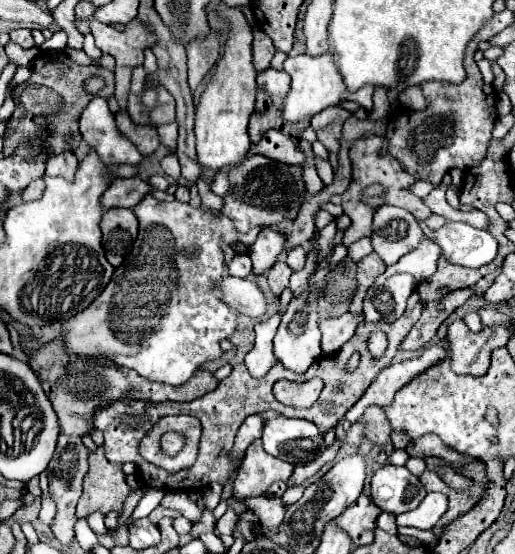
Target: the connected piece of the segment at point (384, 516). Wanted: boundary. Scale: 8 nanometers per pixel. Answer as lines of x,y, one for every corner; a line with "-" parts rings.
382,512
378,516
378,528
382,528
384,532
390,532
390,534
398,534
396,532
396,516
390,512

